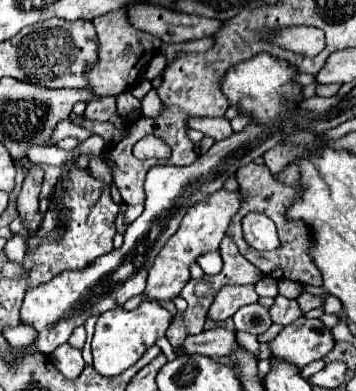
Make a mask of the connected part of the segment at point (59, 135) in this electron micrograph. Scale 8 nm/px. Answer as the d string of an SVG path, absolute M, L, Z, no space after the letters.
M63 119L63 121L59 121L59 123L55 125L55 129L53 129L53 133L51 133L51 143L57 143L57 141L63 139L63 137L77 137L79 141L85 141L89 135L93 135L89 129L81 129L81 127L77 127L73 121Z

